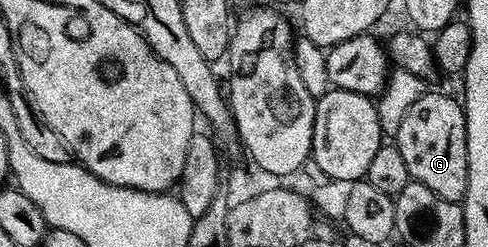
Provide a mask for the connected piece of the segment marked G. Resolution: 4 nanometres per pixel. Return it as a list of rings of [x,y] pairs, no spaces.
[[[425,90],[424,95],[418,97],[414,105],[410,105],[406,117],[402,117],[402,125],[398,125],[398,133],[394,137],[394,145],[406,160],[406,169],[415,182],[426,185],[426,189],[434,189],[434,193],[438,193],[438,197],[446,201],[463,204],[468,184],[469,158],[466,149],[466,117],[459,98],[451,99],[440,91]]]

